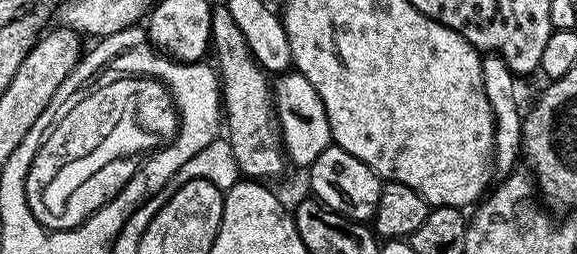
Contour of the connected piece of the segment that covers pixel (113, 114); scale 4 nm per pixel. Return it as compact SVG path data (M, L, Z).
M115 77L98 87L92 88L89 95L83 95L83 105L59 125L59 133L47 141L47 149L39 153L39 161L35 161L35 169L31 169L31 181L27 181L27 193L31 193L31 209L35 209L36 217L55 217L55 213L61 215L63 199L73 191L79 189L89 179L97 179L102 169L110 167L114 161L122 157L132 158L136 152L135 145L140 137L143 147L152 149L172 140L174 134L172 127L179 125L179 115L173 104L173 94L162 83L141 83L139 77Z

